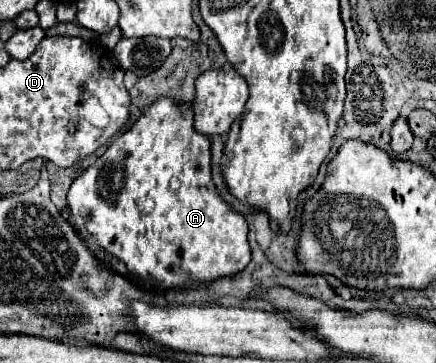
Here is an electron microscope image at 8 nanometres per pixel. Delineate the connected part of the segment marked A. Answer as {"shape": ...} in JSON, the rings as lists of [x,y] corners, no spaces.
{"shape":[[[165,96],[161,100],[155,100],[147,110],[143,110],[139,120],[125,134],[121,134],[105,150],[105,154],[99,156],[79,178],[73,180],[73,184],[71,184],[69,192],[67,192],[67,200],[69,200],[69,212],[71,212],[73,226],[77,228],[79,236],[83,240],[97,242],[109,254],[113,254],[119,260],[123,260],[125,266],[129,268],[129,272],[137,274],[143,280],[153,278],[161,288],[183,288],[185,282],[189,282],[189,280],[209,282],[209,280],[215,280],[219,276],[231,276],[235,272],[241,272],[249,264],[249,260],[251,260],[251,250],[249,250],[249,242],[247,242],[247,222],[245,222],[241,212],[233,210],[219,196],[219,192],[217,192],[217,188],[213,184],[213,176],[211,176],[211,142],[209,142],[209,138],[195,132],[191,106],[181,106],[181,104],[177,104],[177,100],[169,100]]]}

